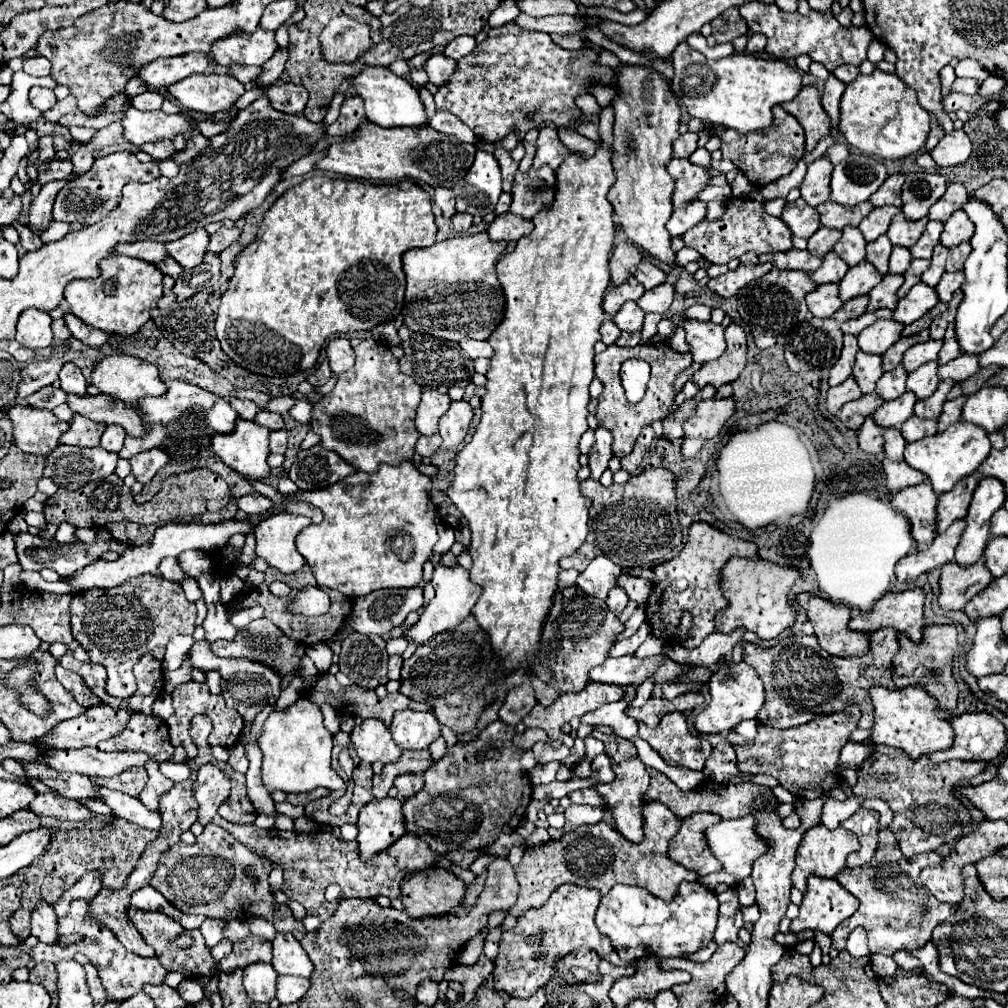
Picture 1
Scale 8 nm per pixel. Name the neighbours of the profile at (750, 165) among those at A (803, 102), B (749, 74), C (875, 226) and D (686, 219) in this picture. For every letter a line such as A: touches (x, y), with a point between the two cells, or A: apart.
A: touches (798, 123)
B: touches (756, 130)
C: apart
D: apart

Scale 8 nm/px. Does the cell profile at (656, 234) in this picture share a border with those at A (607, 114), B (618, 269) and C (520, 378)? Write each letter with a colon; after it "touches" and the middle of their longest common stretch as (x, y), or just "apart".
A: touches (613, 124)
B: touches (634, 245)
C: touches (613, 183)

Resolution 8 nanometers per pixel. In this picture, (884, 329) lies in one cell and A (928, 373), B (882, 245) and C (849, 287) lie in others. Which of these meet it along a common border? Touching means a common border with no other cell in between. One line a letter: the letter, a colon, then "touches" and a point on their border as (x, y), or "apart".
A: apart
B: apart
C: apart

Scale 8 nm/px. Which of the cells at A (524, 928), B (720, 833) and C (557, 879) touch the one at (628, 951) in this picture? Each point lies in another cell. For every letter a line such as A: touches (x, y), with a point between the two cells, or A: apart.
A: touches (604, 934)
B: touches (705, 886)
C: touches (650, 891)

